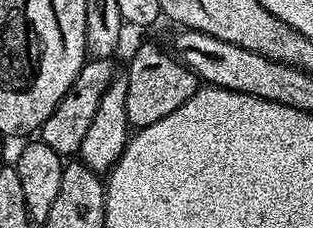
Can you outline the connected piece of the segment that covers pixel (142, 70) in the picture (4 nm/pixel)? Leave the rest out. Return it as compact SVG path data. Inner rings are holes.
M146 42L130 58L130 67L124 70L128 80L126 93L126 115L131 127L141 128L148 124L156 124L156 120L164 120L164 116L172 116L184 100L188 100L199 89L199 79L182 62L174 57L169 49L161 50L158 46Z

